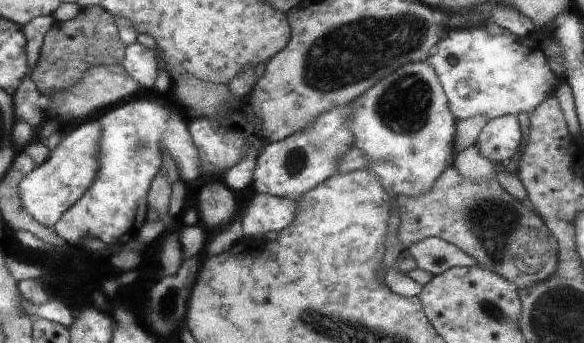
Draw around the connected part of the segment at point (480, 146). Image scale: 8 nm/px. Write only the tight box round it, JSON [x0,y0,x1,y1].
[474,115,520,163]

